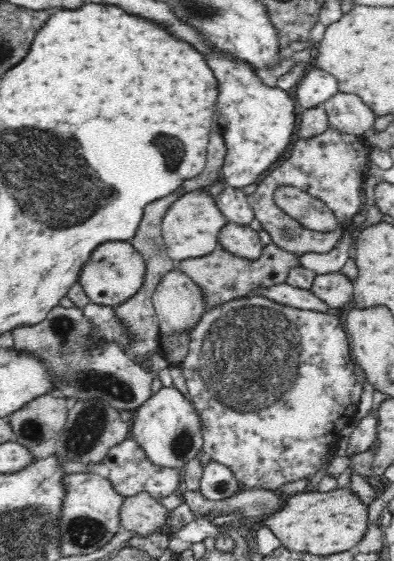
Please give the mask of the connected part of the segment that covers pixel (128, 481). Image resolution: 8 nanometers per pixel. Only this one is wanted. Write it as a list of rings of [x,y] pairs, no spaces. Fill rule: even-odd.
[[[130,438],[111,447],[102,462],[108,468],[108,476],[106,478],[110,480],[116,493],[124,498],[148,492],[152,494],[154,499],[159,500],[163,497],[168,497],[172,491],[180,488],[180,473],[183,471],[178,468],[160,467],[150,462],[142,447]]]

